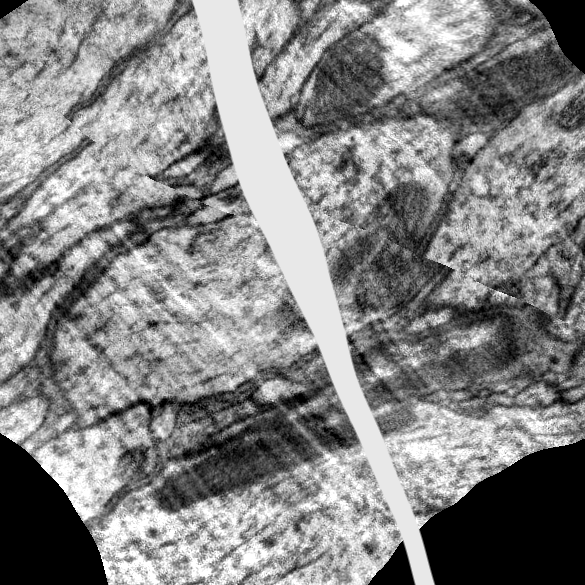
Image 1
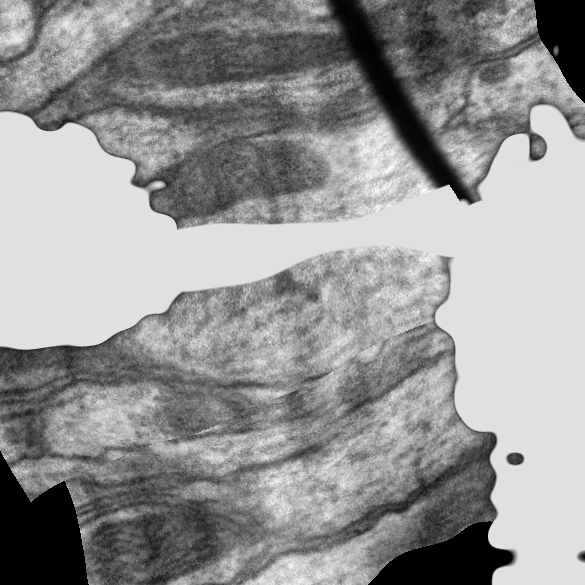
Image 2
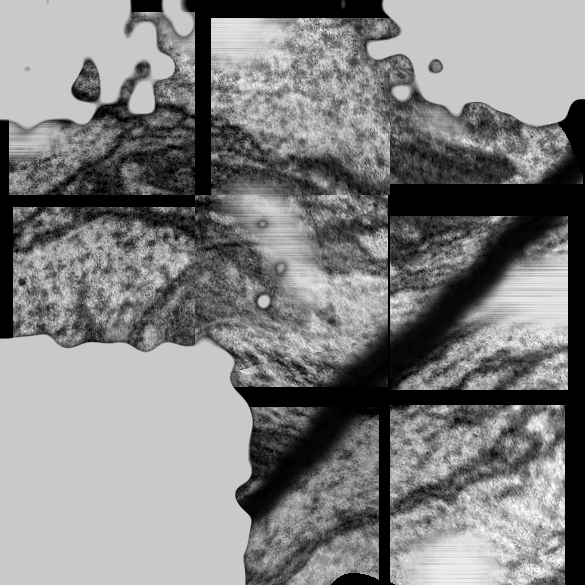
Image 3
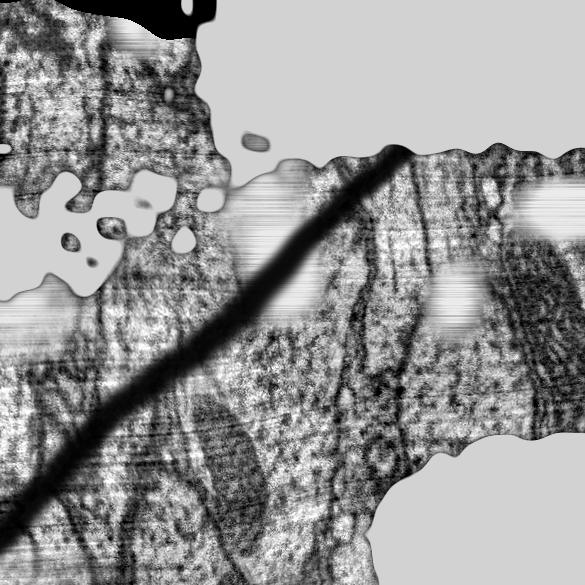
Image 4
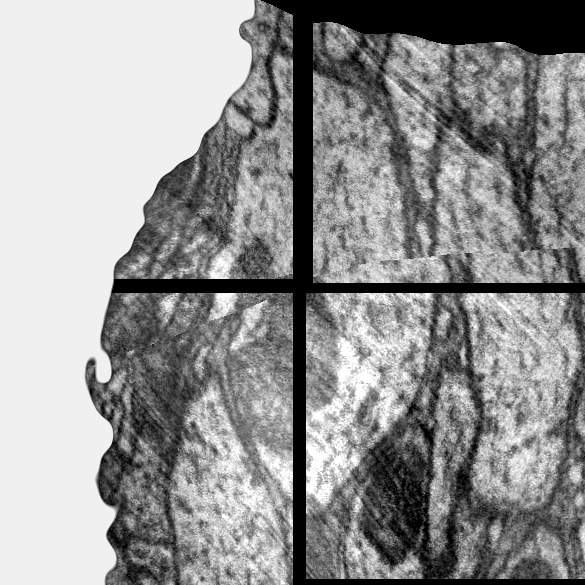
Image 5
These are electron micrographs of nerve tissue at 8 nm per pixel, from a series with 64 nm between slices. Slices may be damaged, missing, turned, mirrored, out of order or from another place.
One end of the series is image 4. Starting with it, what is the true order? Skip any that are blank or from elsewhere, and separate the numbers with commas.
4, 2, 3, 1, 5

